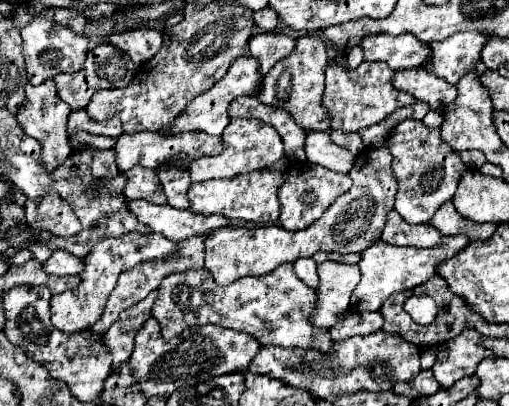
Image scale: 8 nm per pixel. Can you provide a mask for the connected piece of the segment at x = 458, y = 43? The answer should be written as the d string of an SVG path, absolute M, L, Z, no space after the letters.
M454 33L454 37L448 37L446 41L430 43L434 61L428 61L424 67L456 85L462 73L476 67L480 51L488 39L490 35L486 33Z

